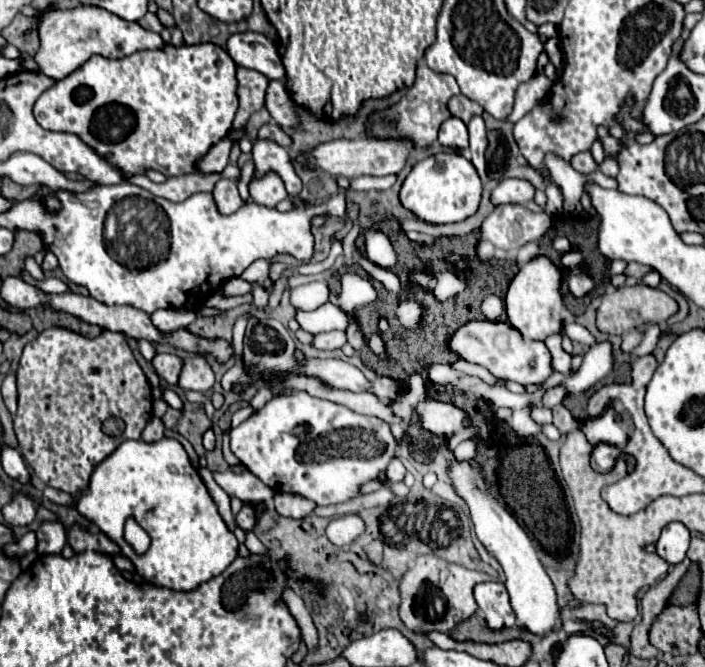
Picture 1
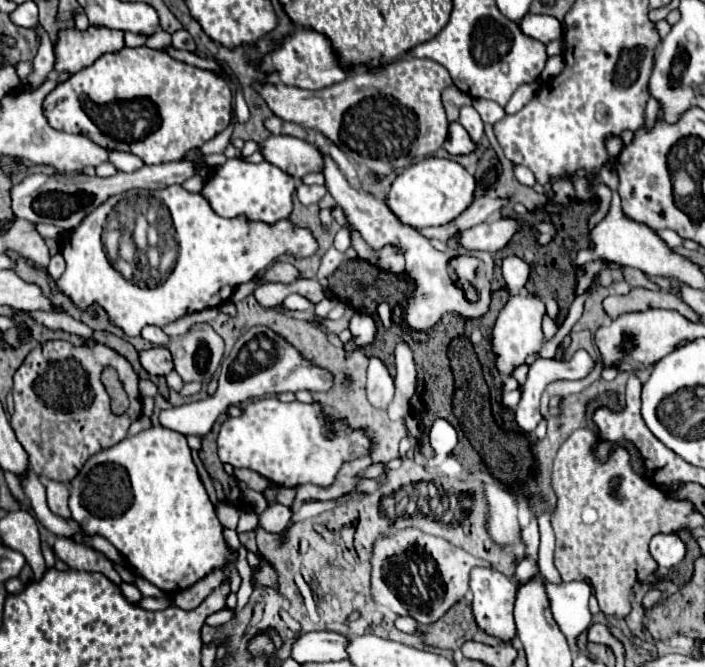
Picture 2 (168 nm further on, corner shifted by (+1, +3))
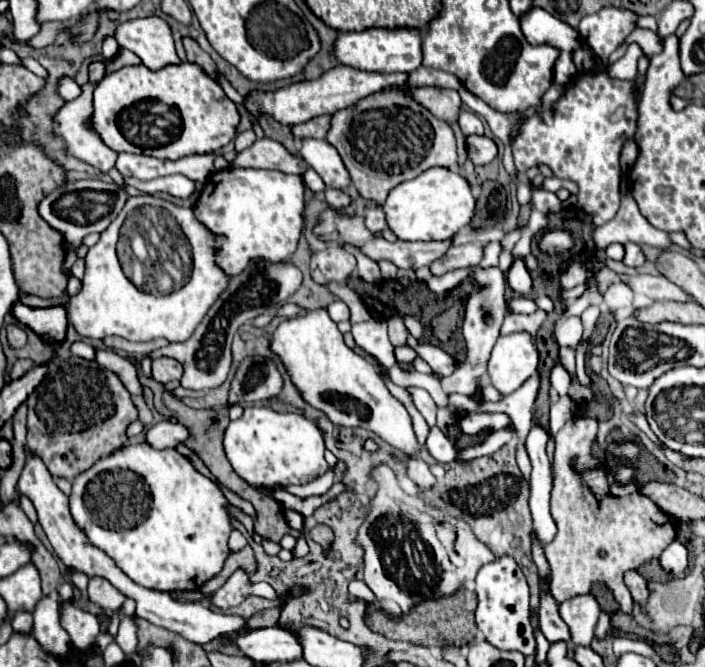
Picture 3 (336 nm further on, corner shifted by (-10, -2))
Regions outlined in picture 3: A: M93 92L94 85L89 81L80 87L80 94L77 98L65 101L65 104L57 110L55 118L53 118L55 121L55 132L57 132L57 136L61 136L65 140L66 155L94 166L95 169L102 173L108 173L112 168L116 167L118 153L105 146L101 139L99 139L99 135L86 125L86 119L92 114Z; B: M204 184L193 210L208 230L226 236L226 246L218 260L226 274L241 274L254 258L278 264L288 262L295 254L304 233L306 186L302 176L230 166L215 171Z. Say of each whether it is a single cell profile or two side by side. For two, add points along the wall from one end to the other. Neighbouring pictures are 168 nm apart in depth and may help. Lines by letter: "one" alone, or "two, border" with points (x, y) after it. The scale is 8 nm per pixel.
A: one
B: one

